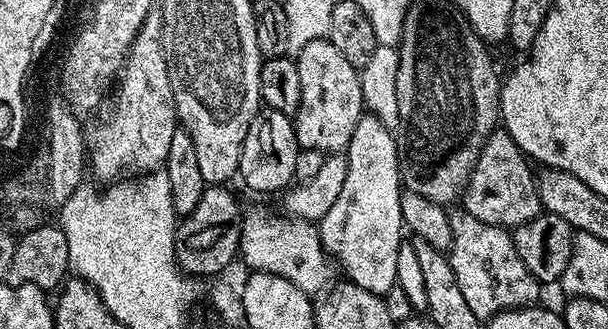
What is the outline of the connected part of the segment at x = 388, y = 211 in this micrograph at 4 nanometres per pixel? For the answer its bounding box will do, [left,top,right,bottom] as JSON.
[318,116,405,295]

